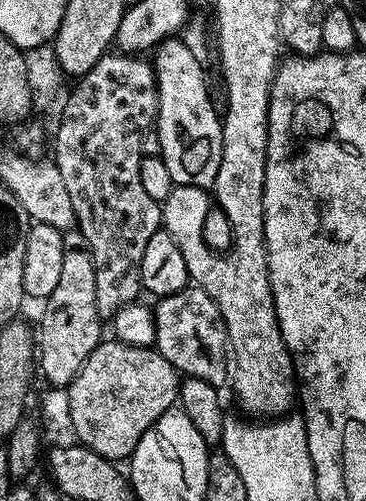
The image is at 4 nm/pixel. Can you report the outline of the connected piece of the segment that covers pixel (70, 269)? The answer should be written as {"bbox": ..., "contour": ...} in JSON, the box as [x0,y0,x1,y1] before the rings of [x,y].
{"bbox":[37,232,104,387],"contour":[[[64,232],[63,242],[68,248],[61,267],[61,279],[53,295],[46,297],[44,305],[47,306],[37,324],[37,369],[51,387],[70,385],[104,336],[104,322],[97,307],[97,275],[91,253],[84,247],[83,234]]]}

